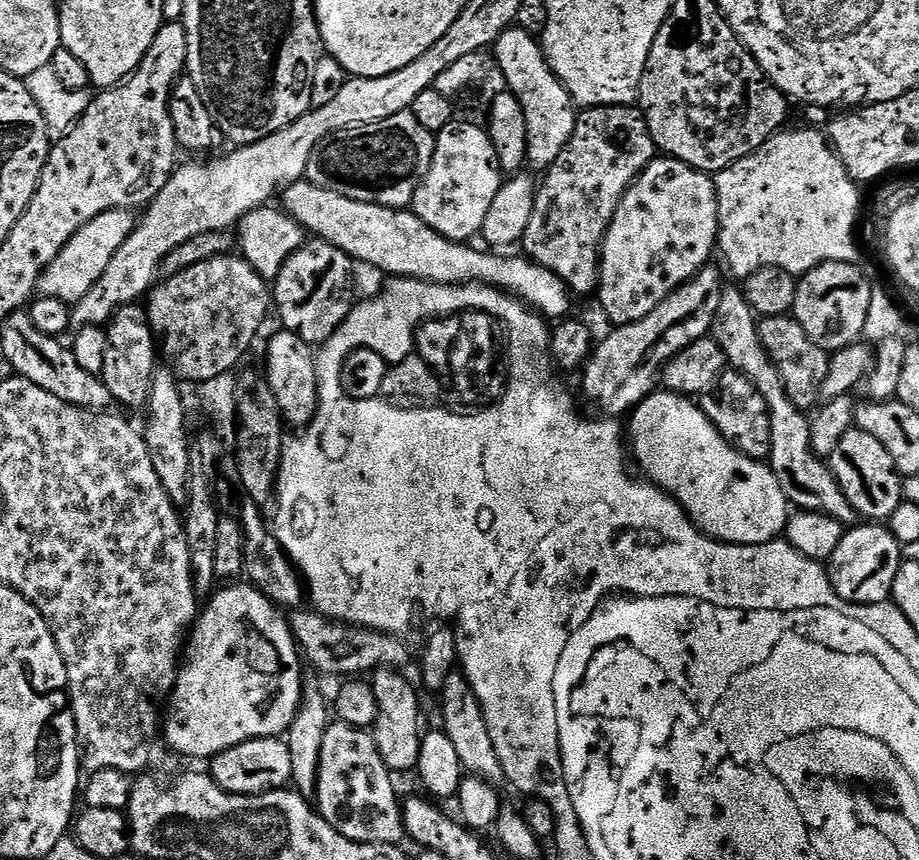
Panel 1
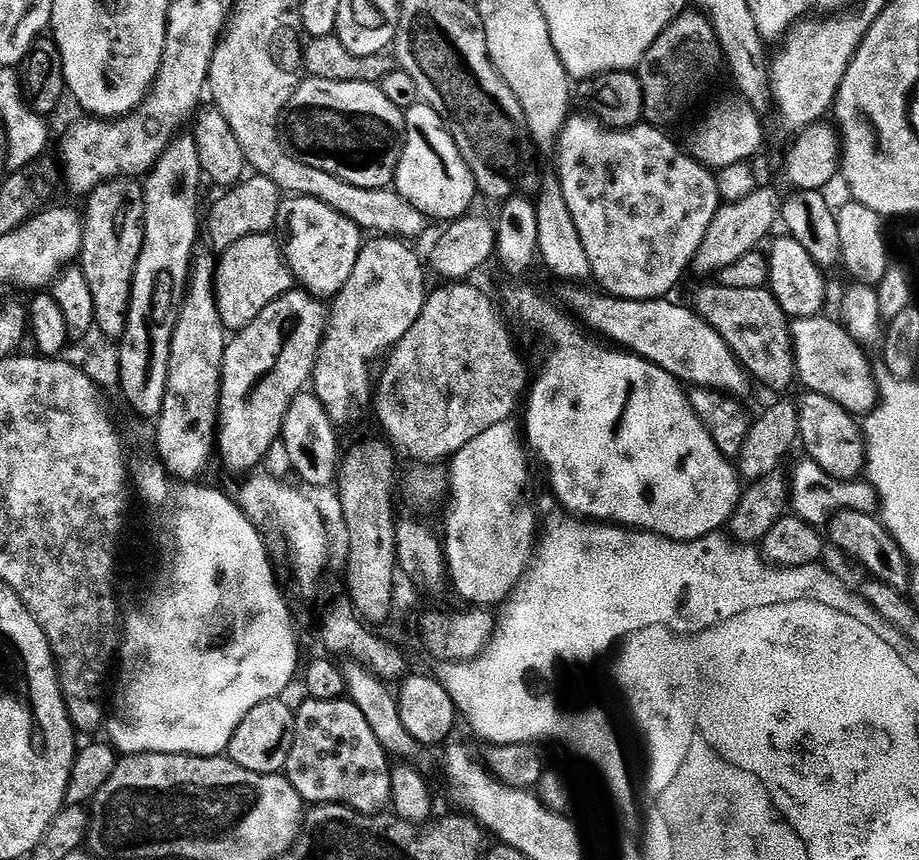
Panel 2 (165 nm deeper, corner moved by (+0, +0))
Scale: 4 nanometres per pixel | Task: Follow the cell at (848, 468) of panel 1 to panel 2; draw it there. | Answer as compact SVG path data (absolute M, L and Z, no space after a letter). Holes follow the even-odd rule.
M807 391L798 400L799 443L804 443L807 459L812 460L834 479L855 481L866 468L864 433L857 417L847 412L838 402L817 392Z

